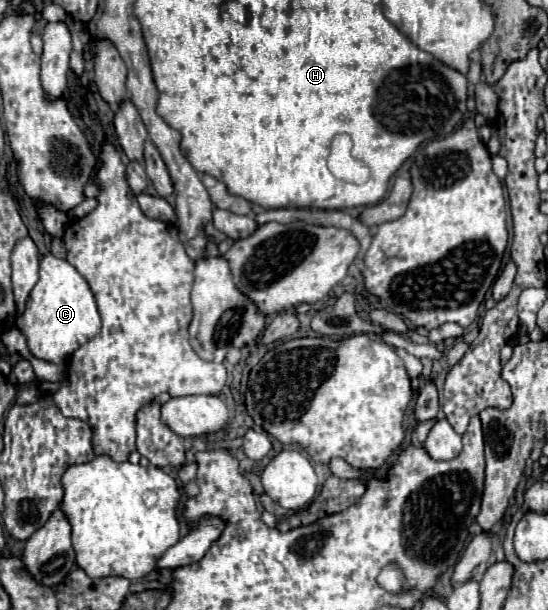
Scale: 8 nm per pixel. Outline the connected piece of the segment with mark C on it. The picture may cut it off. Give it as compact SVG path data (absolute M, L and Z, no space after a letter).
M51 253L41 259L39 281L29 293L25 311L17 317L17 329L25 335L31 355L49 363L65 363L73 351L99 333L101 317L95 297L73 265Z

